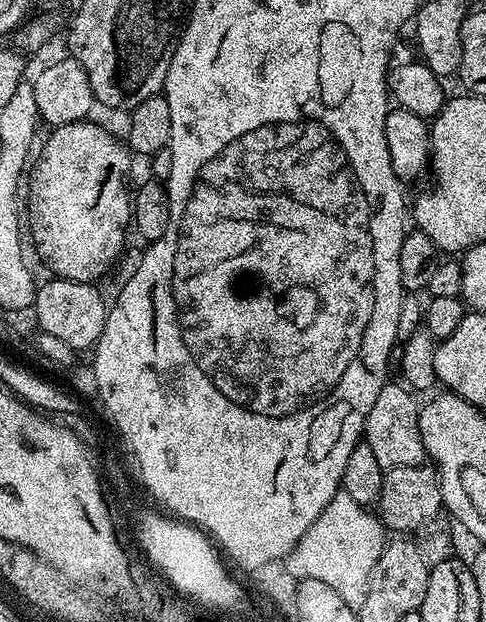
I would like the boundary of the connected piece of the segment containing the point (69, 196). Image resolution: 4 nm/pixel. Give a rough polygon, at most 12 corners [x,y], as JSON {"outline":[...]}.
{"outline":[[52,128],[27,175],[37,255],[93,283],[131,223],[126,144]]}

